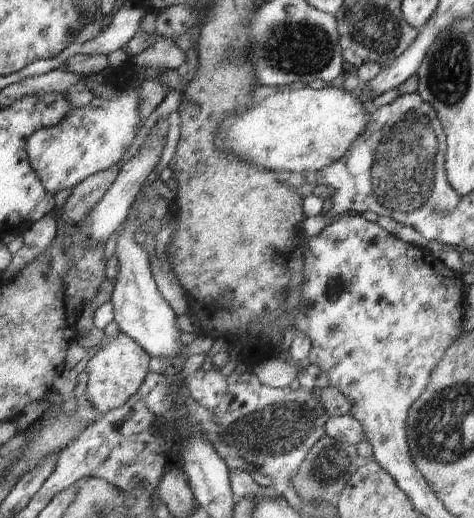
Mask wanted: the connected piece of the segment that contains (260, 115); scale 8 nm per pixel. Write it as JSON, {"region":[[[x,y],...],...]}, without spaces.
{"region":[[[301,85],[300,88],[278,88],[276,94],[268,98],[260,98],[254,104],[254,110],[246,108],[236,118],[232,116],[222,126],[222,142],[228,150],[238,150],[240,156],[246,156],[246,160],[254,160],[254,164],[262,164],[262,168],[270,170],[288,170],[291,173],[318,172],[338,158],[345,156],[350,144],[358,139],[360,132],[368,124],[368,114],[364,112],[364,106],[353,92],[345,92],[342,87],[331,85]]]}

